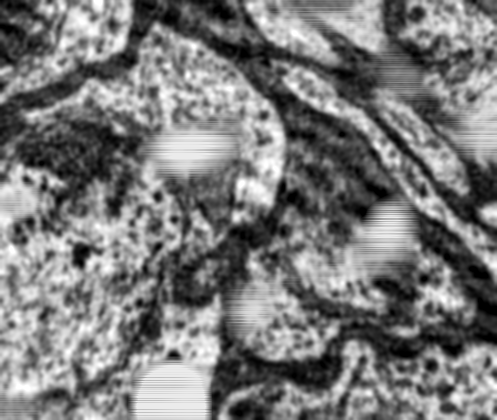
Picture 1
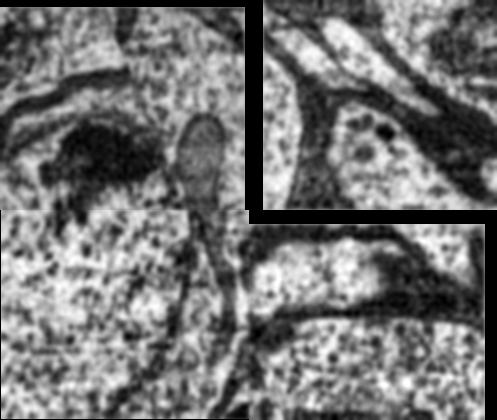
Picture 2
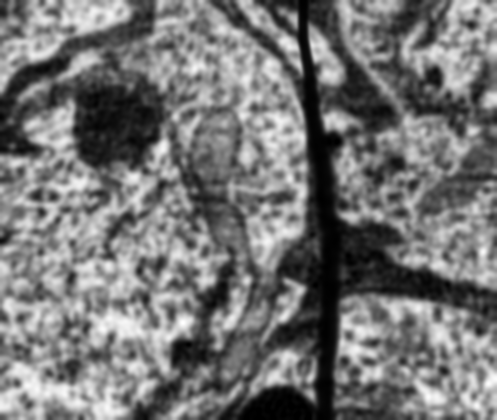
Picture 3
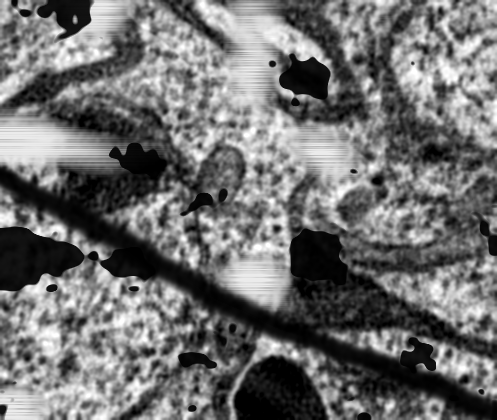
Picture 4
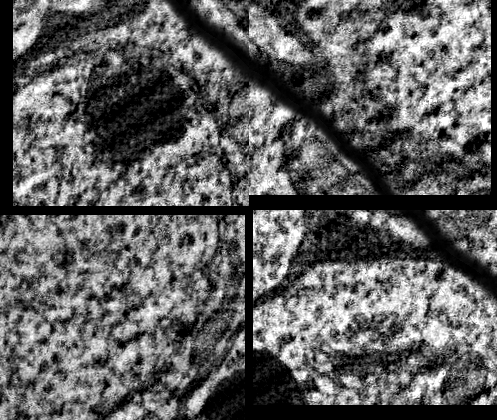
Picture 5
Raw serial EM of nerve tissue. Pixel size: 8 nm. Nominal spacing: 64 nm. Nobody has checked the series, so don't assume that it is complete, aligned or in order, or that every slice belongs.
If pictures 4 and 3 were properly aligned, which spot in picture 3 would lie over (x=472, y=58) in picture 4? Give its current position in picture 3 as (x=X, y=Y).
(x=470, y=49)

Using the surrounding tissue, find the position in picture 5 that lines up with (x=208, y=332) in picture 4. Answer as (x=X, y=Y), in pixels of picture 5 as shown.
(x=182, y=345)

